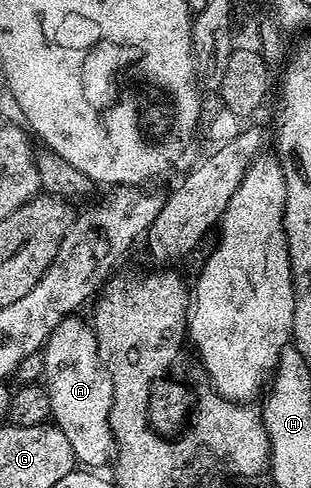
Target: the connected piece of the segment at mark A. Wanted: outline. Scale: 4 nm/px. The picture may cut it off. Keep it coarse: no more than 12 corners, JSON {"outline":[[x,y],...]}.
{"outline":[[94,327],[41,349],[54,427],[80,465],[112,463],[113,378]]}

